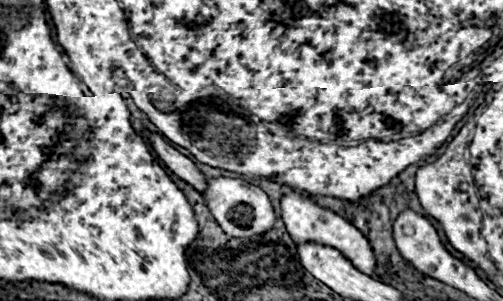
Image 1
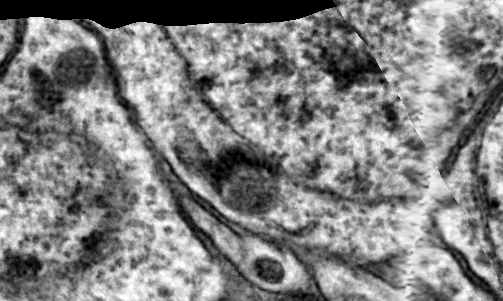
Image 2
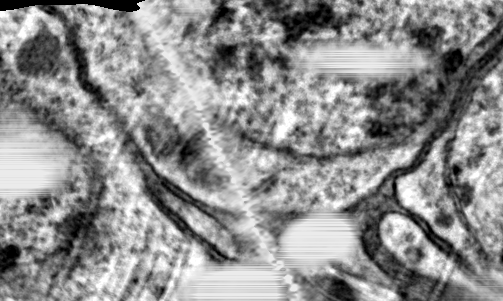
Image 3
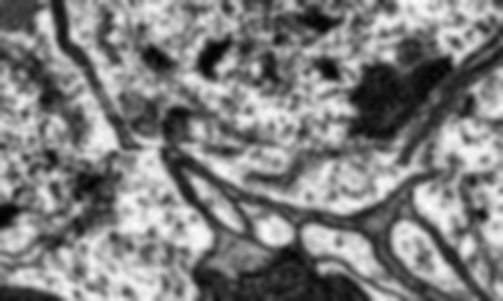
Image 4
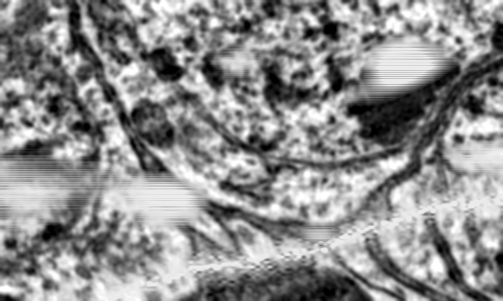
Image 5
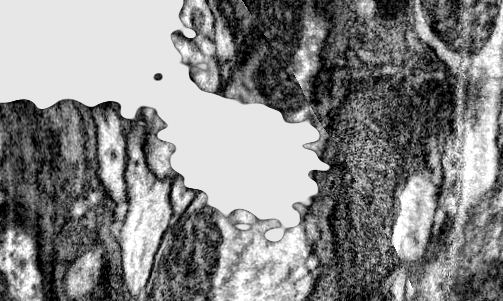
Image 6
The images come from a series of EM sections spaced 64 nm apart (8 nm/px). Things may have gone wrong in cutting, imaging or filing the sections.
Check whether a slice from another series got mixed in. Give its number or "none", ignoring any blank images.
6

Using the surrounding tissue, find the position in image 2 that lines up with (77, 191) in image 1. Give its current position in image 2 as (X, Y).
(98, 246)

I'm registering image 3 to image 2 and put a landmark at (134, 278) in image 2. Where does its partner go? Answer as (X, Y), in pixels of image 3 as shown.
(116, 263)

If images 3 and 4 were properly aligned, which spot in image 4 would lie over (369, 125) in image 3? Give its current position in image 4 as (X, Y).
(351, 123)

